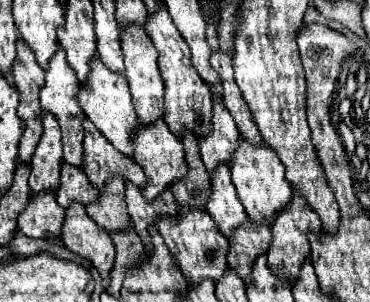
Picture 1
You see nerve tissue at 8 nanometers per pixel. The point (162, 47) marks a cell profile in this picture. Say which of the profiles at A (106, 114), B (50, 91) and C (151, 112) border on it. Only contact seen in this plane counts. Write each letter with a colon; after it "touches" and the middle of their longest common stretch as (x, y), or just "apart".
A: apart
B: apart
C: touches (158, 68)

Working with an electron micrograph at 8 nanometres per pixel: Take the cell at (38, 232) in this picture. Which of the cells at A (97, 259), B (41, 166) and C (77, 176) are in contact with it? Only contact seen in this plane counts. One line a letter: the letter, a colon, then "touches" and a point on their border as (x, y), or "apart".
A: touches (62, 222)
B: touches (43, 190)
C: touches (56, 201)

